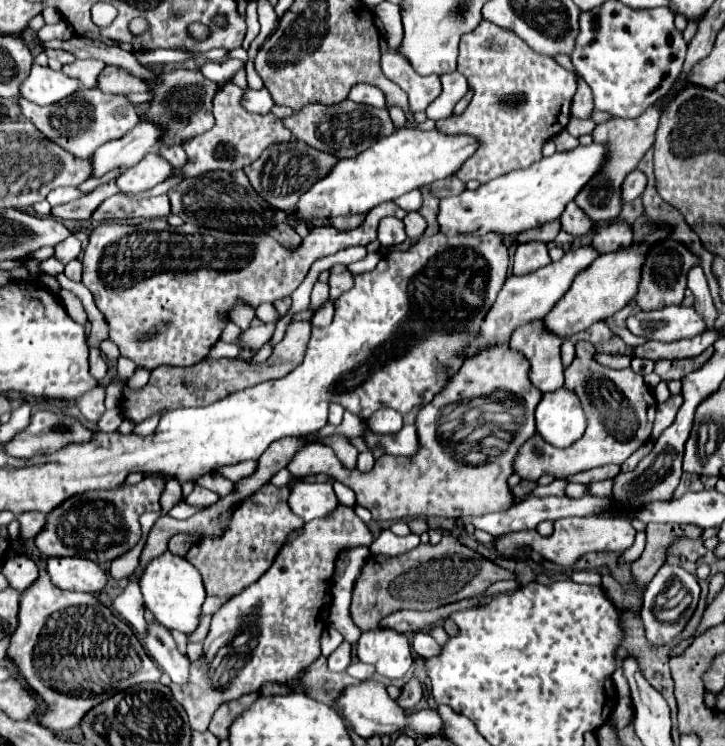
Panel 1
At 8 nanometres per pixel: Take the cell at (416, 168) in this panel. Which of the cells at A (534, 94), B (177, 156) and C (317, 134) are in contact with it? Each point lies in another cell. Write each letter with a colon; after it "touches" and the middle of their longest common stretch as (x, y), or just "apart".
A: touches (458, 134)
B: apart
C: touches (367, 148)

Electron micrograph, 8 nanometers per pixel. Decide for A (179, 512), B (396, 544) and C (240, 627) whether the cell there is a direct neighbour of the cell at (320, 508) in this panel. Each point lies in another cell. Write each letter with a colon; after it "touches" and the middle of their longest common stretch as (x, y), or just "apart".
A: apart
B: apart
C: touches (324, 516)

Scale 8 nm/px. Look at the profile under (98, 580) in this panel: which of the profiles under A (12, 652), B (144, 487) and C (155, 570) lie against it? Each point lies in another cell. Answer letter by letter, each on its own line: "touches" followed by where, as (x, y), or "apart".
A: touches (61, 589)
B: touches (76, 556)
C: apart

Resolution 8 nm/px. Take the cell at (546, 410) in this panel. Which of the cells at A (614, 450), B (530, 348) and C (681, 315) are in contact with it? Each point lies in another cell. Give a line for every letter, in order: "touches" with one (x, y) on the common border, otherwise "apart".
A: touches (583, 412)
B: touches (553, 389)
C: apart

